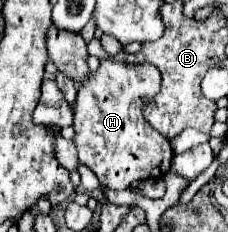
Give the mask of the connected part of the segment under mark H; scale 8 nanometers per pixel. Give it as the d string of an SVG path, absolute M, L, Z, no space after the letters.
M100 60L100 68L78 88L74 108L74 142L78 158L80 164L88 166L110 190L126 190L134 180L162 178L170 170L174 158L170 140L160 132L154 132L142 116L142 98L154 98L158 88L160 70L156 66L122 64L116 60Z

